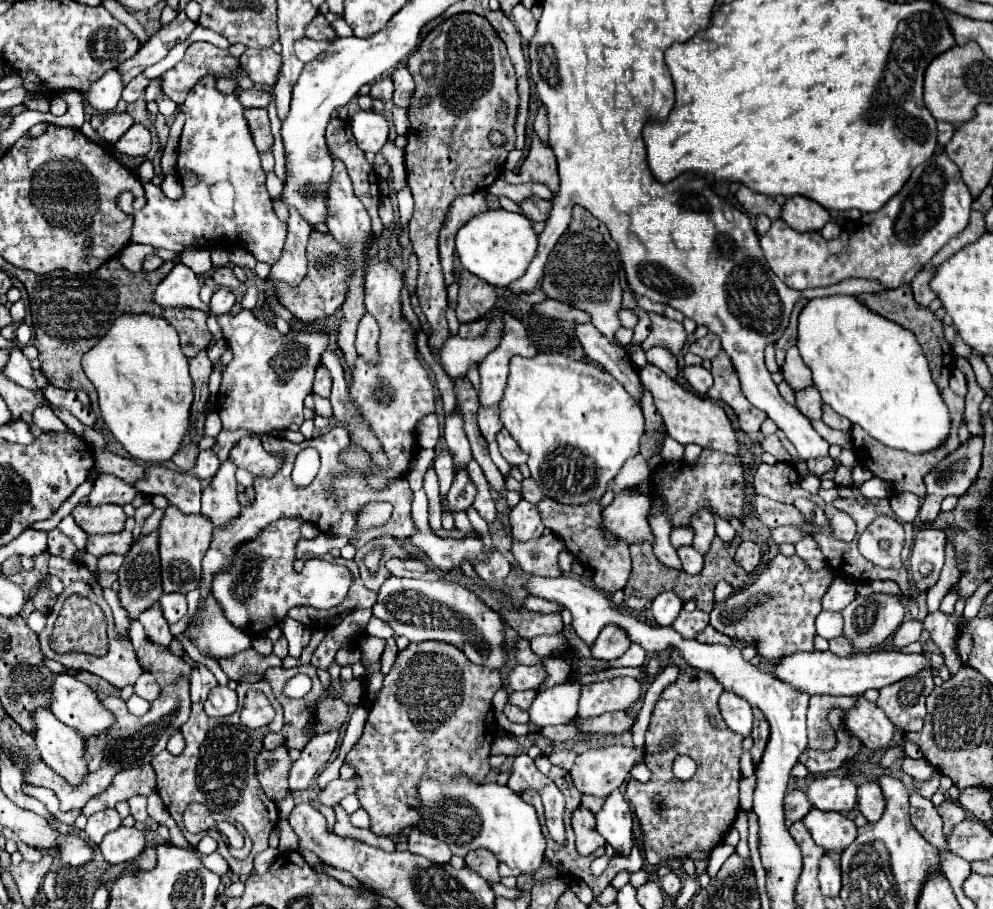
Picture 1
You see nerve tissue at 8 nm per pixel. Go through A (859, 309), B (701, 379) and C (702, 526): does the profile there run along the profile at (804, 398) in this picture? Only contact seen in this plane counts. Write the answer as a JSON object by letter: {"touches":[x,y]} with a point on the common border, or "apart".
{"A":{"touches":[819,393]},"B":"apart","C":"apart"}

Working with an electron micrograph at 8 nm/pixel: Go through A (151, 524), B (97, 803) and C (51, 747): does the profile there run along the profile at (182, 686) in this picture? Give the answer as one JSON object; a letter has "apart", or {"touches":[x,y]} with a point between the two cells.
{"A":"apart","B":{"touches":[112,780]},"C":{"touches":[66,779]}}

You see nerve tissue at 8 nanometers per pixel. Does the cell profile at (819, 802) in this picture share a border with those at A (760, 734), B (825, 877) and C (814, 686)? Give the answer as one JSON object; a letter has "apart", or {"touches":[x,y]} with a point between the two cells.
{"A":"apart","B":"apart","C":"apart"}

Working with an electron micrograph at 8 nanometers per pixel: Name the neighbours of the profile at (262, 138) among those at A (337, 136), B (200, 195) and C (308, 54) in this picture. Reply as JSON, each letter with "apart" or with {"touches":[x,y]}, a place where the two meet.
{"A":"apart","B":{"touches":[250,131]},"C":"apart"}

